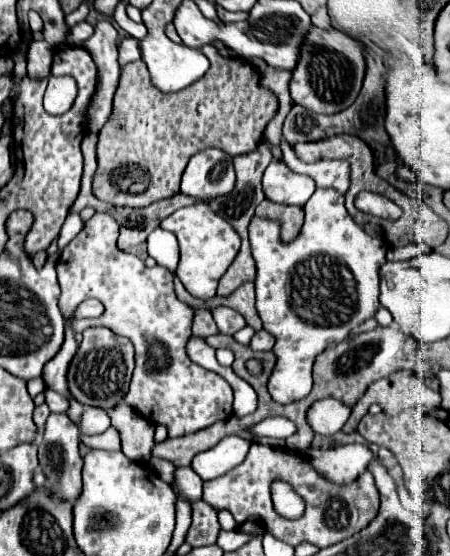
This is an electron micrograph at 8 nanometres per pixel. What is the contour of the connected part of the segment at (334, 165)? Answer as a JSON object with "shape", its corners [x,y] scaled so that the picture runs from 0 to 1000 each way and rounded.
{"shape":[[[624,252],[624,270],[633,281],[633,295],[651,309],[691,317],[700,324],[700,331],[713,338],[744,338],[762,349],[771,345],[771,338],[776,338],[776,291],[767,291],[767,288],[709,288],[709,291],[678,295],[656,281],[656,273],[647,270],[647,263],[633,252]]]}

